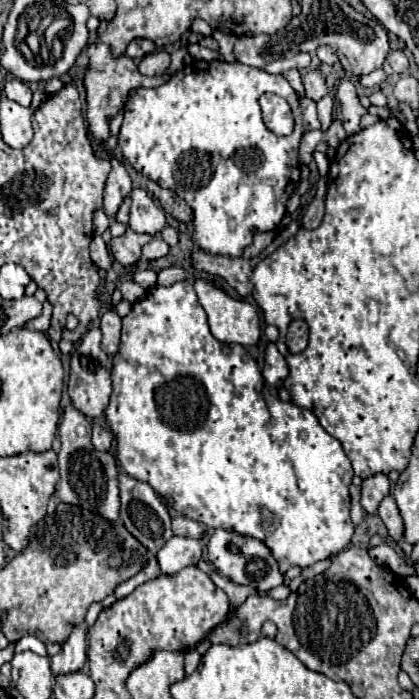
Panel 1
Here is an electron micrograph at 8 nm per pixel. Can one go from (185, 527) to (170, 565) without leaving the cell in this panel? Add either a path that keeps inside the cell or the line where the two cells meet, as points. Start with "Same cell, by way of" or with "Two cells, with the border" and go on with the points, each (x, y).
Two cells, with the border (174, 535), (186, 536), (194, 539), (201, 539), (208, 532)

